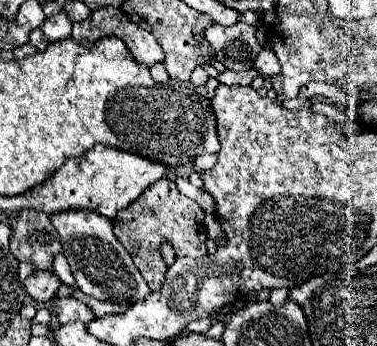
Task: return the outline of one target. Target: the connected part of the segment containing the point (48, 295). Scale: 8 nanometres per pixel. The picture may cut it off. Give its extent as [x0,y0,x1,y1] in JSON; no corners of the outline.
[23,270,61,304]

